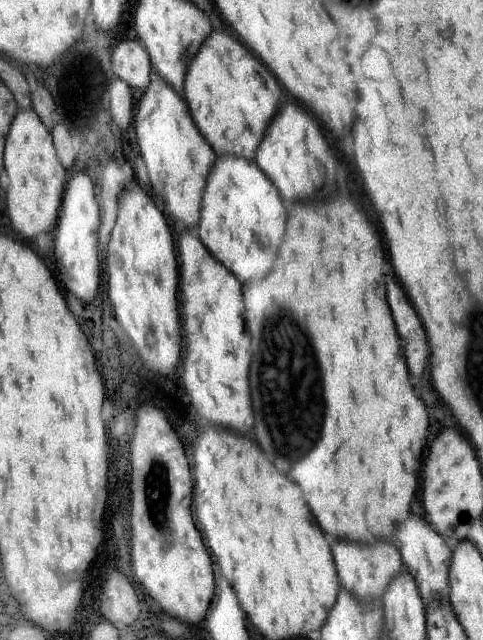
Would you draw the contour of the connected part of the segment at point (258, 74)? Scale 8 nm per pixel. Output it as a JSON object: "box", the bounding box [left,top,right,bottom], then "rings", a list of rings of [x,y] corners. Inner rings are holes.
{"box":[183,30,280,161],"rings":[[[214,30],[202,43],[198,54],[195,54],[194,60],[188,67],[183,96],[186,98],[194,124],[218,156],[234,155],[251,161],[256,156],[272,116],[278,112],[280,106],[280,86],[276,78],[268,72],[268,68],[260,64],[260,60],[256,60],[256,56],[236,38]]]}

